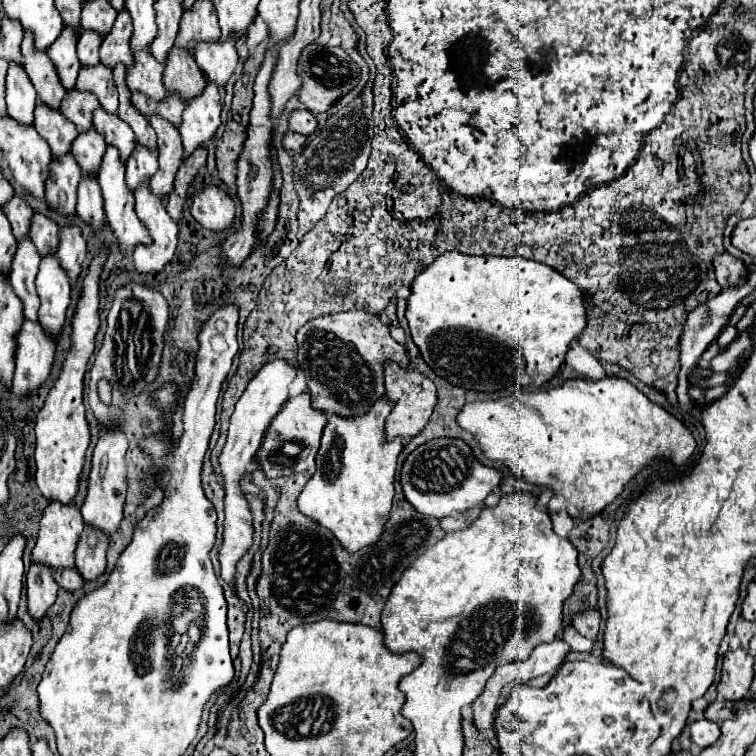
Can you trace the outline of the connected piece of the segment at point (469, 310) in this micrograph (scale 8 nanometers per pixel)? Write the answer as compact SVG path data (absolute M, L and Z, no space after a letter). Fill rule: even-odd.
M448 251L416 275L410 291L406 319L424 361L442 379L470 391L542 387L560 371L570 343L586 329L582 291L556 269L522 257L474 257Z

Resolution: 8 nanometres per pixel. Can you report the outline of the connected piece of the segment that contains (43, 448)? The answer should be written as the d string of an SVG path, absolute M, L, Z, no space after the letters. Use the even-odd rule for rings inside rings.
M98 253L84 279L84 293L78 301L72 321L72 349L64 361L62 373L54 383L44 407L36 419L36 485L48 501L72 503L78 491L80 475L84 469L84 455L90 445L90 425L84 407L84 373L88 359L94 351L94 335L98 331L98 279L106 255Z

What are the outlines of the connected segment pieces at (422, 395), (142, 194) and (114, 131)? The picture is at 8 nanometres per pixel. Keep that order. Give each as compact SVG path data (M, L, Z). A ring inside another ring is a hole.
M392 361L384 365L384 375L386 375L386 397L392 403L392 413L388 415L386 421L386 441L402 439L404 443L408 443L426 427L426 421L430 419L430 413L436 405L436 387L430 379L426 379L418 371L402 369Z
M148 185L138 187L134 197L136 197L136 213L152 237L150 247L138 245L134 249L134 253L132 253L134 265L140 275L156 275L174 257L176 243L178 243L178 239L176 239L178 225L166 213L164 203L152 195Z
M104 109L94 111L94 129L98 129L98 133L102 133L106 145L114 145L120 151L122 163L126 165L128 157L134 151L132 129L118 115L110 115Z

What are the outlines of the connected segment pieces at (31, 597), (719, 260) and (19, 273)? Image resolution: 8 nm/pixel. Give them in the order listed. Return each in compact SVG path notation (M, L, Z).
M32 565L26 575L26 591L30 617L40 623L48 615L48 609L54 605L58 595L58 585L52 577L52 571L40 565Z
M722 253L718 257L714 257L714 269L716 269L716 281L720 283L722 289L728 289L728 287L742 287L746 283L746 277L748 277L748 267L728 255L728 253Z
M24 239L22 243L18 243L18 249L14 253L12 273L10 273L10 285L14 293L20 297L22 315L28 321L36 321L36 311L40 307L40 299L34 287L34 277L38 273L40 261L42 259L30 239Z

